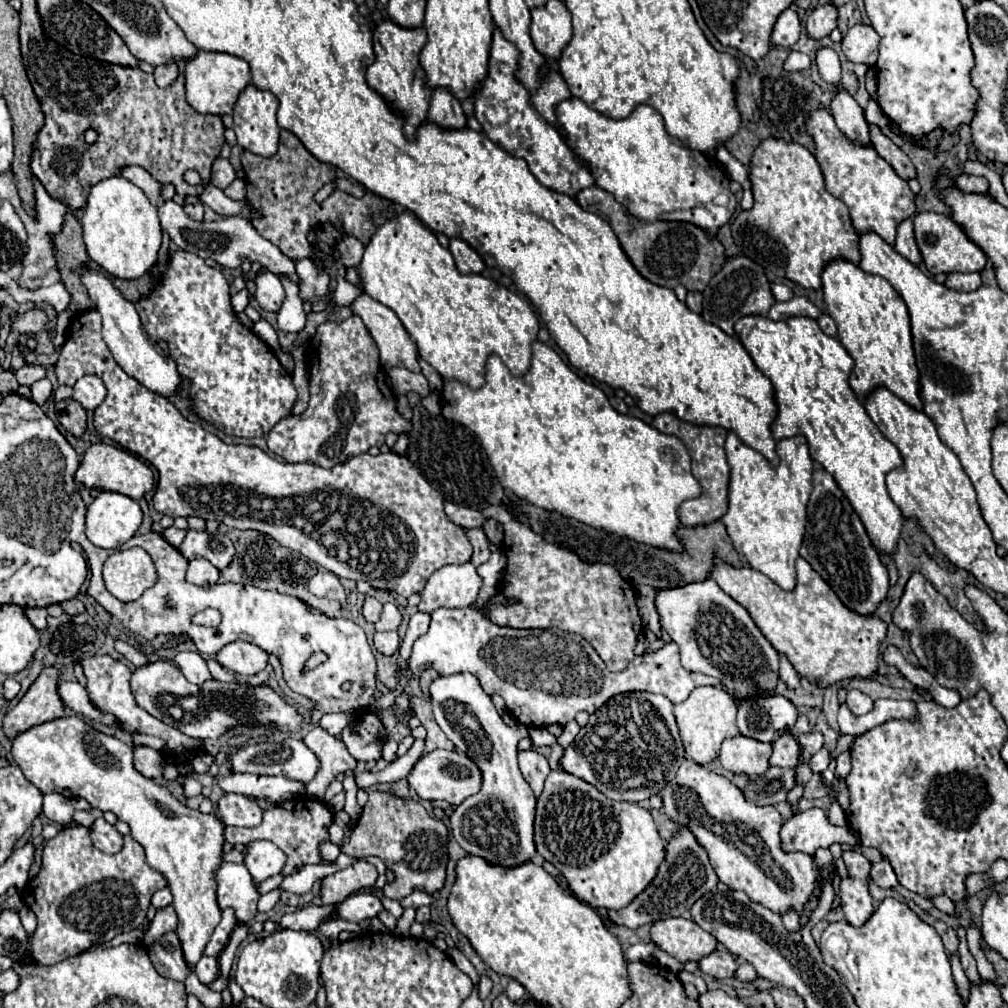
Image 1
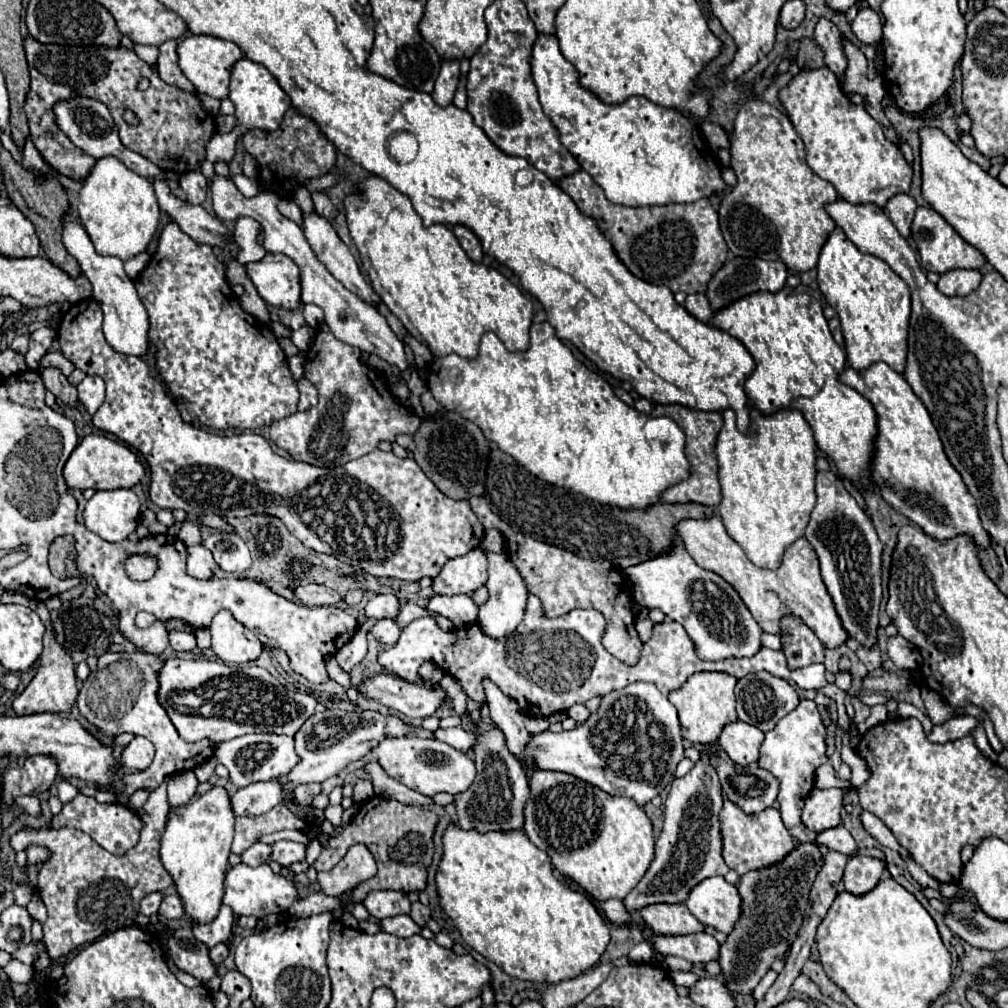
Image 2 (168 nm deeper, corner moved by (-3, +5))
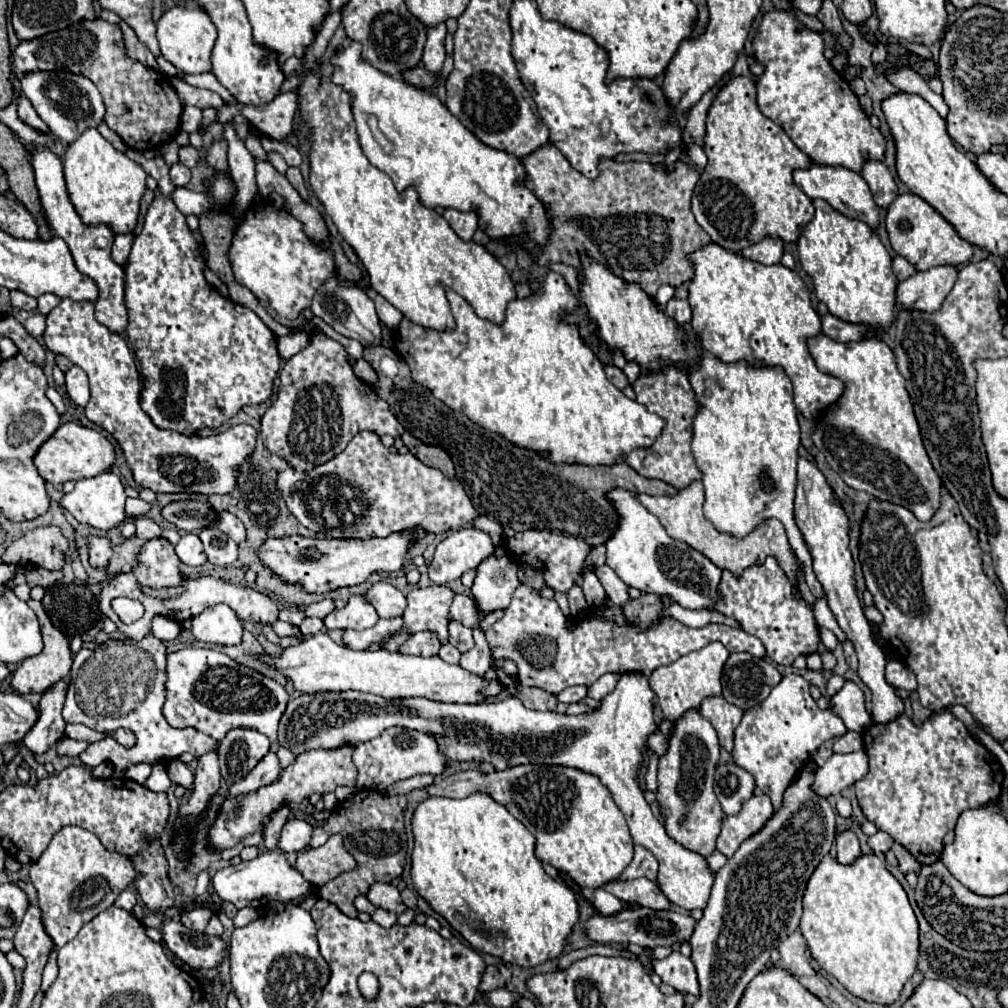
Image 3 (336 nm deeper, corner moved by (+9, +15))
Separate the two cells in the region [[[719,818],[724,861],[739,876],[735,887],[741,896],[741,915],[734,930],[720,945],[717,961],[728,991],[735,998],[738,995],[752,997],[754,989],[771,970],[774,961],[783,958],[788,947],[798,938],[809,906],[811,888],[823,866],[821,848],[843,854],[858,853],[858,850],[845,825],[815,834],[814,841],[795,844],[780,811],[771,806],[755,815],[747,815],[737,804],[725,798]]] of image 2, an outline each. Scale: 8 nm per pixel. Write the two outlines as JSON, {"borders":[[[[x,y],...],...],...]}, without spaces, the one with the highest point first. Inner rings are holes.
{"borders":[[[[725,798],[719,818],[723,838],[723,858],[729,869],[736,870],[738,876],[745,875],[750,870],[773,866],[796,848],[795,840],[784,825],[780,811],[774,807],[770,806],[755,815],[747,815],[737,807],[737,804]]],[[[838,825],[815,834],[814,841],[796,844],[796,848],[781,862],[739,876],[735,887],[741,896],[741,915],[734,930],[720,945],[717,960],[722,969],[724,985],[735,998],[738,995],[752,997],[754,989],[771,970],[774,961],[783,958],[788,947],[798,938],[809,906],[811,888],[823,866],[822,847],[843,854],[858,853],[852,834],[845,825]]]]}

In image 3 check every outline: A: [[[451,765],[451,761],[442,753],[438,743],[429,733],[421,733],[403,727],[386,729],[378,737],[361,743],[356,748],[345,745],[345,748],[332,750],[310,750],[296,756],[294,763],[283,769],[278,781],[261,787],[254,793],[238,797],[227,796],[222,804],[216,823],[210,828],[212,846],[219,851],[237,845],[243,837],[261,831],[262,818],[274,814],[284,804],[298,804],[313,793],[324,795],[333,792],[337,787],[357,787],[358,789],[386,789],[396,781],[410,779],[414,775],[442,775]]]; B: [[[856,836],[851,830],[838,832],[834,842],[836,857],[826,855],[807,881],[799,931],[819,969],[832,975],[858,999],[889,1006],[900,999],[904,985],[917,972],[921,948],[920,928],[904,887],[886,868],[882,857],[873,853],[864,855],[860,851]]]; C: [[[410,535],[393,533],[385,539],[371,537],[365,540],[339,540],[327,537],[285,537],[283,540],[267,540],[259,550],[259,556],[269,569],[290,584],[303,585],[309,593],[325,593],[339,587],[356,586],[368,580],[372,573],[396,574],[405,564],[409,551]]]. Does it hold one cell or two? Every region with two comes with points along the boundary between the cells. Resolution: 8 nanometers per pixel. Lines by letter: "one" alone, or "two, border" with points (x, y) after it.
A: two, border (353, 748), (351, 758), (356, 768), (357, 786)
B: two, border (862, 853), (851, 864), (842, 864), (836, 857)
C: one

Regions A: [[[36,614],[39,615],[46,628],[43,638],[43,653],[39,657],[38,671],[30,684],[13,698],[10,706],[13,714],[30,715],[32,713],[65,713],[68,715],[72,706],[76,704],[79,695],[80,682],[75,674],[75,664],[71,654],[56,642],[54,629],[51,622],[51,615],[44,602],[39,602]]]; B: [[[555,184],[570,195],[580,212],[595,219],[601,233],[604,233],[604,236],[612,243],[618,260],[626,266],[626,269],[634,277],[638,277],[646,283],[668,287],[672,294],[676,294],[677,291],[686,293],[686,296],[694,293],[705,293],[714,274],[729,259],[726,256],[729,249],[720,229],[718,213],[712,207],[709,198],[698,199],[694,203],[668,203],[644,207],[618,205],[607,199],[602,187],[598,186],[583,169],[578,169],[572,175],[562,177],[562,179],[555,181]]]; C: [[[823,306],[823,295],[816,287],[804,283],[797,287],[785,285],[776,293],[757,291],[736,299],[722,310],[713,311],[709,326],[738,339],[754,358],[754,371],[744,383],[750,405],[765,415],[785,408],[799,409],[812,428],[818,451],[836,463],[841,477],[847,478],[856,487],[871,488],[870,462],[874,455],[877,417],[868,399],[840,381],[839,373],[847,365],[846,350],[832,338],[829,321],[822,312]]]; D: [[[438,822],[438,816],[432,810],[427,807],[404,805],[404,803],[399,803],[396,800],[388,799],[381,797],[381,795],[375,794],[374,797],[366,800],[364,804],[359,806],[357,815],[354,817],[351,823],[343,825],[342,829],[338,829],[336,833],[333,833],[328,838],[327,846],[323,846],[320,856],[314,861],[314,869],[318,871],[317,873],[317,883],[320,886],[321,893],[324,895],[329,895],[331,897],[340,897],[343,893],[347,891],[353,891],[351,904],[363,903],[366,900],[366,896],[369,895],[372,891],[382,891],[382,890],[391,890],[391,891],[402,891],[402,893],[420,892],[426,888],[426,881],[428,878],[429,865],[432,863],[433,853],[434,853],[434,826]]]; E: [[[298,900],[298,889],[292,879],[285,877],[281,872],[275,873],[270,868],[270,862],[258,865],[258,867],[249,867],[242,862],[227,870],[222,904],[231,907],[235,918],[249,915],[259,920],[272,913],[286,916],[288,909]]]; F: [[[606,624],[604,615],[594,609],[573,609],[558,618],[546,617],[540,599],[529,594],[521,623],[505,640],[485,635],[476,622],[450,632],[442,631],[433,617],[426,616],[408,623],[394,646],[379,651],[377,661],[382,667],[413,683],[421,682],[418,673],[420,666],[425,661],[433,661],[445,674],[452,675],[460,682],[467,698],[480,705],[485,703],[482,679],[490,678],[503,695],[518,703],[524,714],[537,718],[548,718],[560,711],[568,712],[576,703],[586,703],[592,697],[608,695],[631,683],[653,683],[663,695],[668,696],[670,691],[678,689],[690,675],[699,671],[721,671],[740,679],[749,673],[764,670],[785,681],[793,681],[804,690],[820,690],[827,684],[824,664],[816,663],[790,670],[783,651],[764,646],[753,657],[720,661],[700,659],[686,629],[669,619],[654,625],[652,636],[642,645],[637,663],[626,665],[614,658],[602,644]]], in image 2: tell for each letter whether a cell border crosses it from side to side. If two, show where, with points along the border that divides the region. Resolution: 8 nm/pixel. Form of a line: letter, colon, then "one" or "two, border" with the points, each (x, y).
A: one
B: one
C: one
D: two, border (318, 872), (332, 868), (354, 843), (362, 843), (373, 856), (376, 871), (353, 890)
E: one
F: one

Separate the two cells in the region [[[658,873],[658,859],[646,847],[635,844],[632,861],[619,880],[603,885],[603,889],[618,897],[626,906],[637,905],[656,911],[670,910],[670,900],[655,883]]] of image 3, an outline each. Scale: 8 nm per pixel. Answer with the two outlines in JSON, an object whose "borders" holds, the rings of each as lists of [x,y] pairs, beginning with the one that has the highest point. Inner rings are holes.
{"borders":[[[[635,844],[632,861],[624,869],[619,880],[631,881],[633,879],[639,879],[639,877],[644,877],[645,879],[650,879],[650,881],[656,881],[658,873],[658,859],[646,847]]],[[[639,877],[631,881],[611,881],[603,885],[603,889],[618,897],[624,905],[637,905],[656,911],[670,910],[670,900],[665,897],[658,884],[650,879]]]]}

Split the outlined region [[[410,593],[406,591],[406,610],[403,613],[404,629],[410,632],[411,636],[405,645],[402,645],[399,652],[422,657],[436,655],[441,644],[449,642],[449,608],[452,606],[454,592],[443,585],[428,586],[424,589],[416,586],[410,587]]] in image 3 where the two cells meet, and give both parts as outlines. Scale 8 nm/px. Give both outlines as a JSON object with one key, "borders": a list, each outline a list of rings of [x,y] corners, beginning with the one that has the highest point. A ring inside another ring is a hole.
{"borders":[[[[443,585],[428,586],[424,589],[416,586],[410,587],[410,593],[406,591],[406,610],[403,613],[404,629],[413,633],[432,632],[438,636],[440,644],[449,642],[449,608],[452,606],[454,592]]],[[[419,632],[411,634],[405,645],[402,645],[399,652],[410,655],[418,655],[422,657],[430,657],[436,655],[440,647],[440,640],[435,633]]]]}

